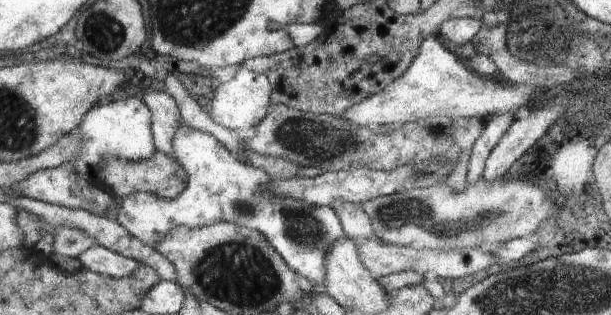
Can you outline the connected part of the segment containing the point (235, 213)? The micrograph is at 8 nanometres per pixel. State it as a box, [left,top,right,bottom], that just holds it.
[117,121,348,290]

